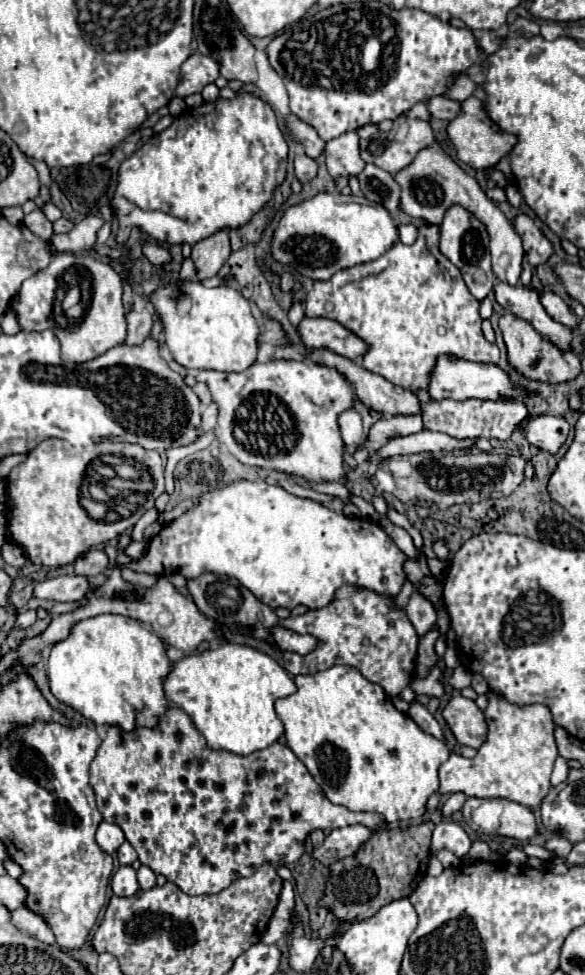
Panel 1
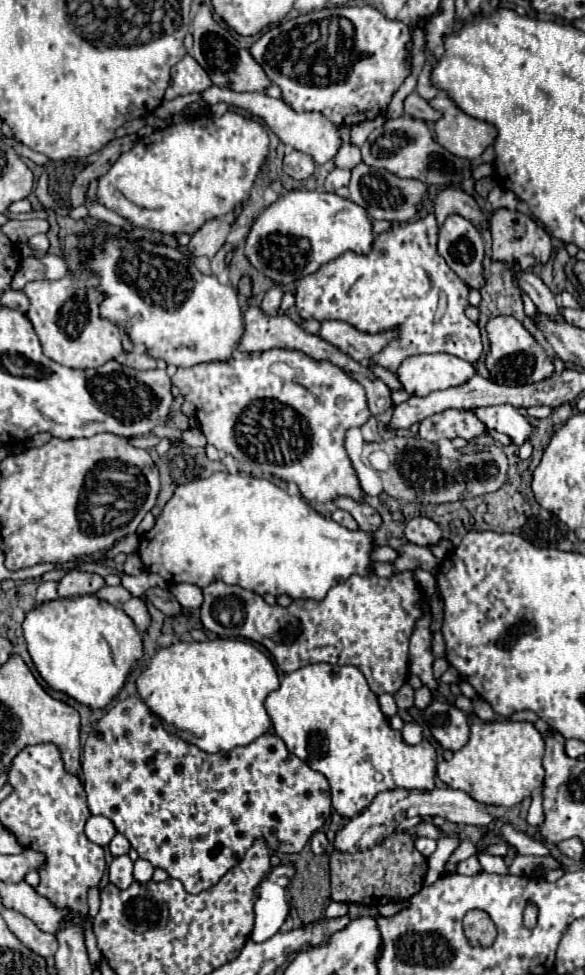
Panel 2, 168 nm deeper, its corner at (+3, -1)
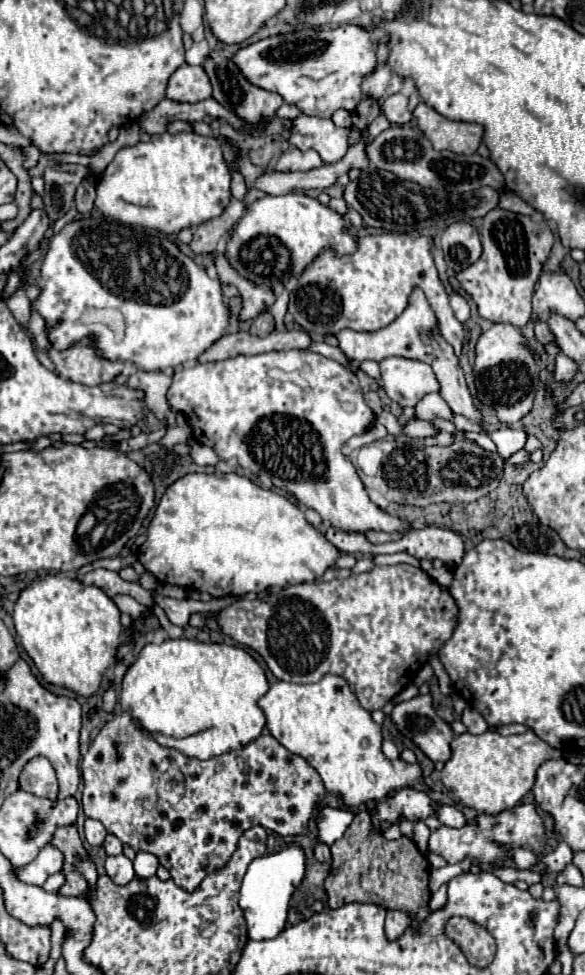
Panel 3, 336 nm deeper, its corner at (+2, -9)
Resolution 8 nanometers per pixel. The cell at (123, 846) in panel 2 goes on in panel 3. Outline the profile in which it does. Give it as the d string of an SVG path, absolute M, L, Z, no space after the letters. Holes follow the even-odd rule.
M107 834L105 842L103 842L103 848L105 848L107 854L113 854L113 856L123 852L123 844L121 844L121 840L119 840L117 836L113 836L113 834Z

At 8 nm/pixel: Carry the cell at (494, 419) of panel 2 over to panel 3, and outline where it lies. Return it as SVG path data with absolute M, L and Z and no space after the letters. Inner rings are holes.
M413 288L409 296L407 308L391 322L389 326L375 330L375 332L357 332L357 330L341 330L337 334L339 348L345 352L345 356L353 362L363 362L363 360L375 360L381 362L383 358L389 356L401 356L401 358L413 358L429 364L439 380L439 394L443 394L443 400L449 404L449 408L457 414L463 414L467 420L479 424L481 414L475 410L475 404L471 400L471 394L467 390L463 370L459 366L459 358L455 356L453 348L443 340L437 328L437 318L423 294L421 288Z

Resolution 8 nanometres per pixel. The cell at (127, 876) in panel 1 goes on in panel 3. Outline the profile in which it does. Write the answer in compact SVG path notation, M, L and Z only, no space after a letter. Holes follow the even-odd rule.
M117 854L117 856L107 856L105 860L105 870L107 876L115 882L115 884L127 884L133 876L133 862L125 856L125 854Z

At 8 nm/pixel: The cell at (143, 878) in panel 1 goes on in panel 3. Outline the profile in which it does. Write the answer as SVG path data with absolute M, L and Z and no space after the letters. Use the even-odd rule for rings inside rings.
M137 852L135 860L135 874L139 878L149 878L149 876L155 876L155 870L159 866L159 860L155 854L149 854L149 852Z

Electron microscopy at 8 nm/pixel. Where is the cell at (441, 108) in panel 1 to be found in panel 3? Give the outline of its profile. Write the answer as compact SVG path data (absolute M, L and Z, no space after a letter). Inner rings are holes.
M399 92L385 98L385 102L381 104L381 114L393 124L405 124L413 118L413 114L407 110L407 96Z

